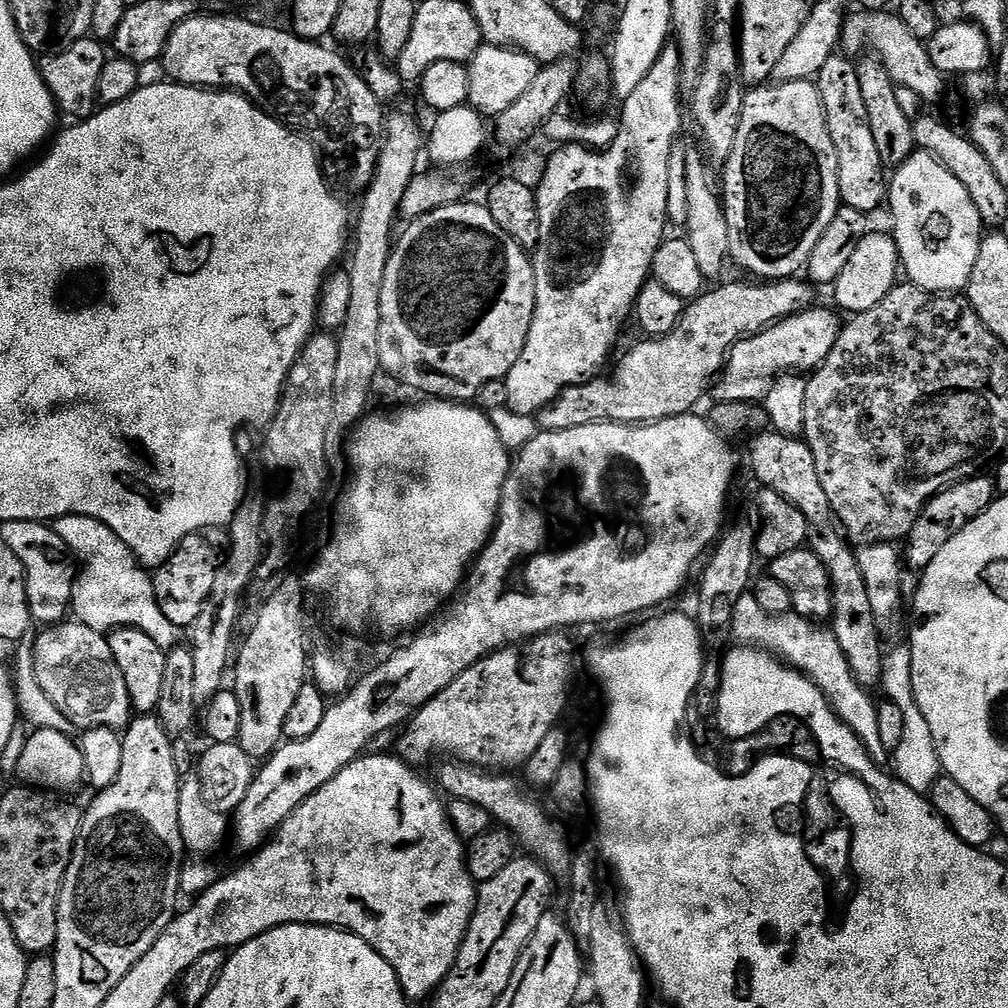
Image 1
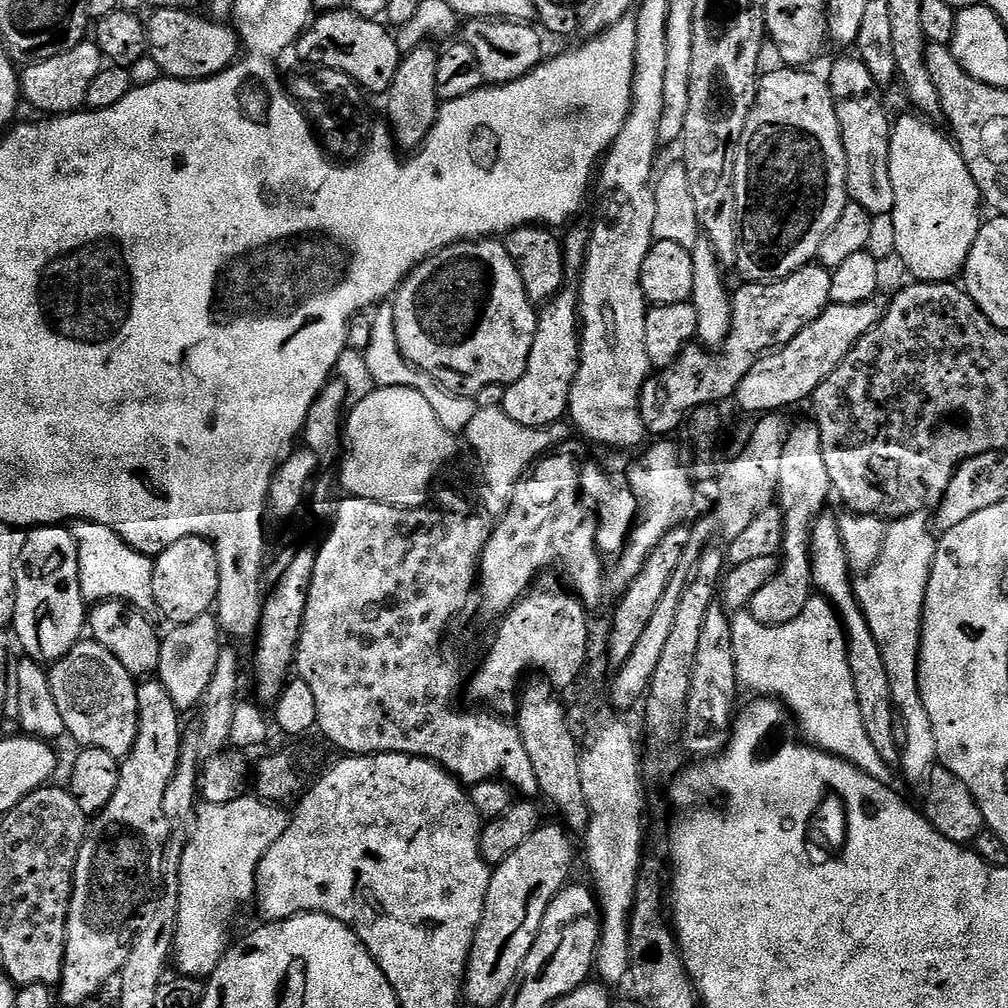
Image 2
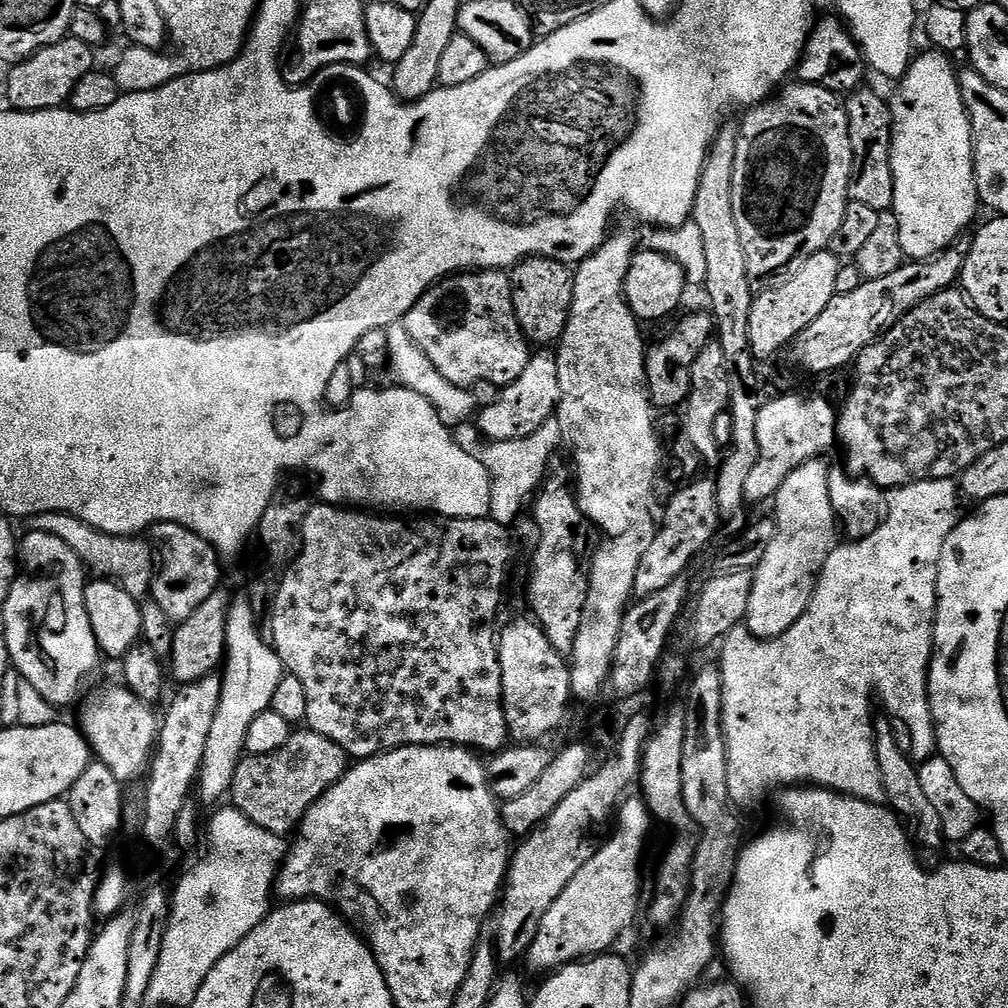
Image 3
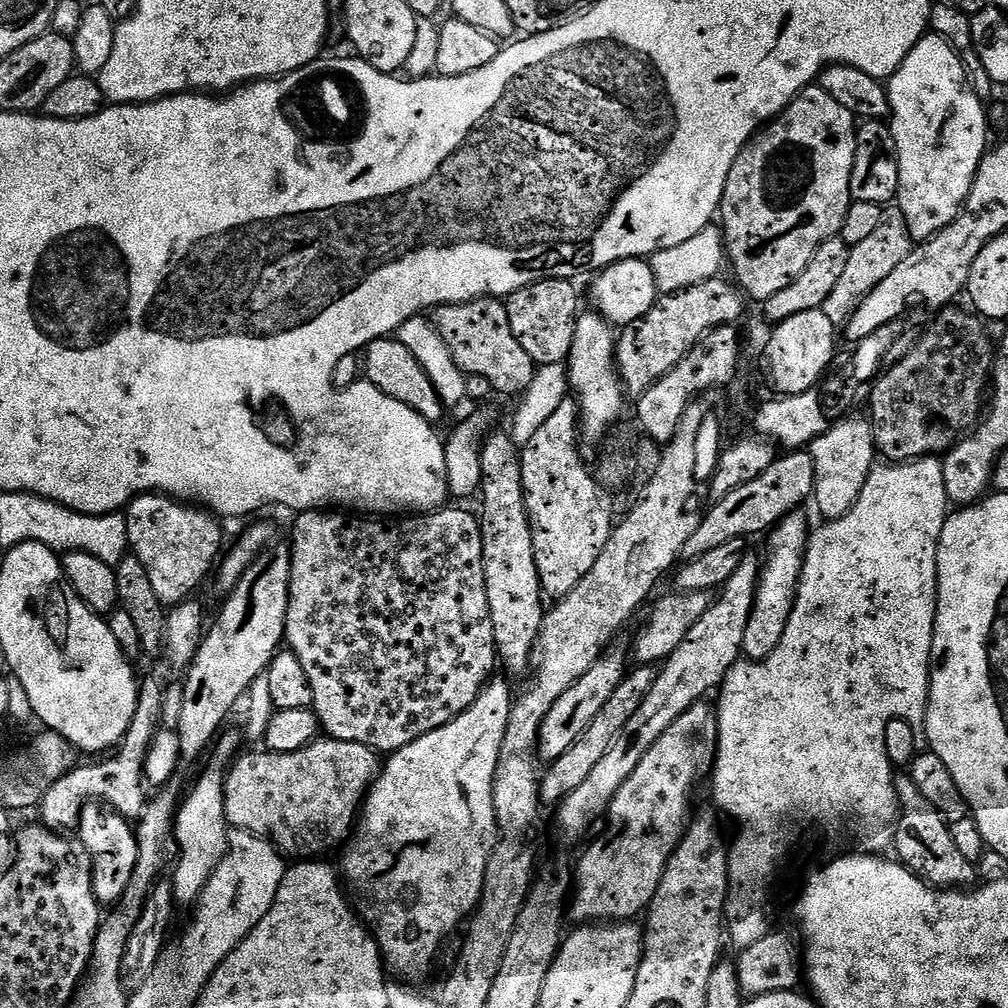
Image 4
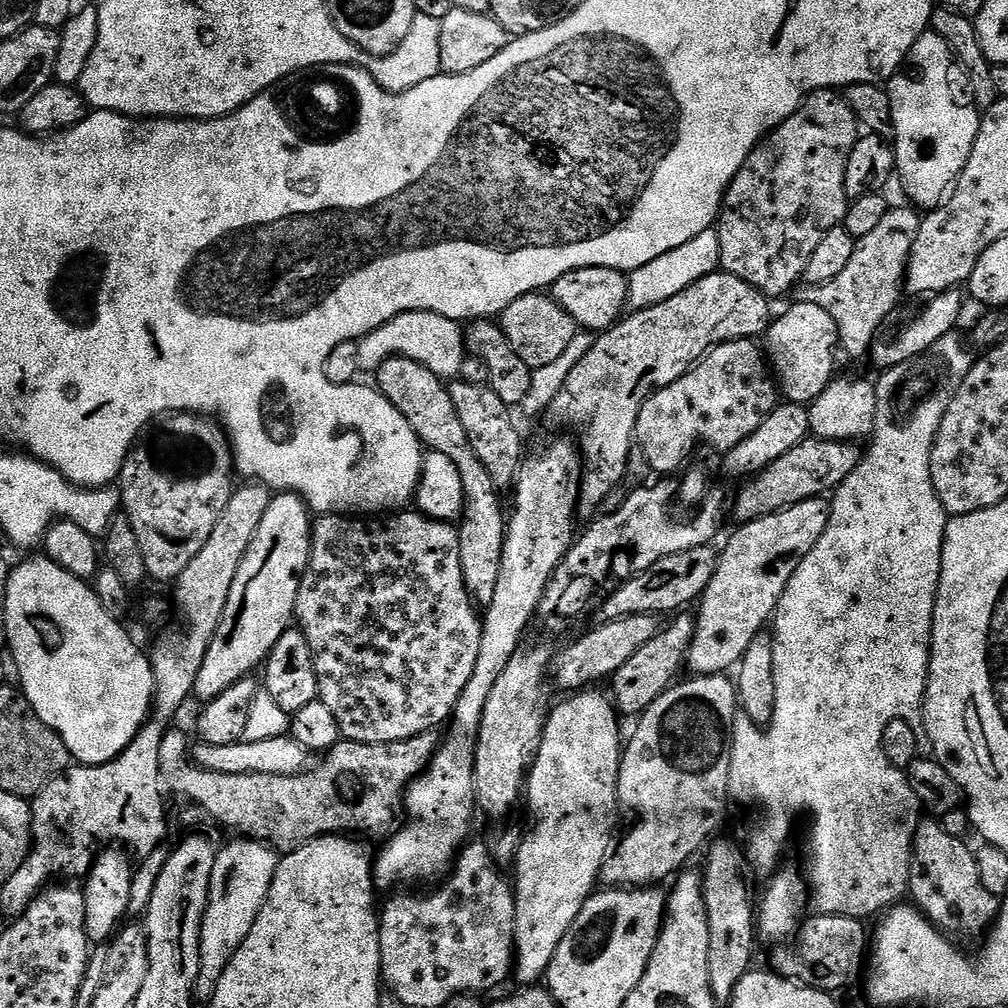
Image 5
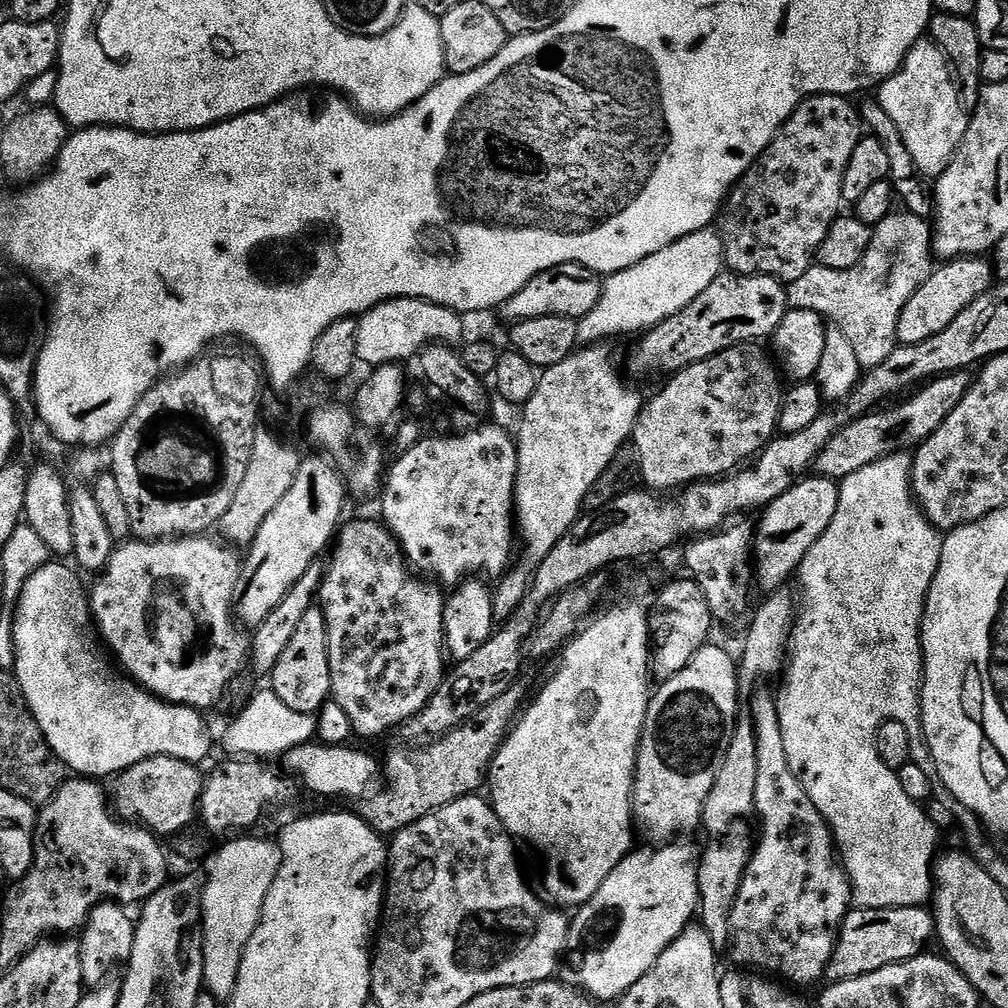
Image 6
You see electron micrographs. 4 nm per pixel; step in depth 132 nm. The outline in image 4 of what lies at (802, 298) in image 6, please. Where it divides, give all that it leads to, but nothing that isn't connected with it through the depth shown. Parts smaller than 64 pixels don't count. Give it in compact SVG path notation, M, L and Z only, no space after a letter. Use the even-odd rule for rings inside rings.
M891 204L884 208L882 221L877 229L865 239L851 247L850 259L846 262L845 273L841 280L834 286L833 293L826 300L823 310L836 326L845 325L851 319L857 305L868 296L870 290L893 273L899 262L902 262L914 247L914 242L906 226L905 216L902 214L899 205Z

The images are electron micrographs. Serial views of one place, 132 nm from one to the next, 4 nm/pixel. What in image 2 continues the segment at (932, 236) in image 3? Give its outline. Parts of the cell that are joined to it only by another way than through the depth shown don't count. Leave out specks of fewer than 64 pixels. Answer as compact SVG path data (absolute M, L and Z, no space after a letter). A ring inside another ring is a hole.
M919 114L911 115L892 124L890 138L890 182L894 182L891 216L897 239L895 255L917 281L948 282L963 273L970 246L974 246L974 238L978 238L982 223L982 197L955 143L947 135L944 137L933 121Z

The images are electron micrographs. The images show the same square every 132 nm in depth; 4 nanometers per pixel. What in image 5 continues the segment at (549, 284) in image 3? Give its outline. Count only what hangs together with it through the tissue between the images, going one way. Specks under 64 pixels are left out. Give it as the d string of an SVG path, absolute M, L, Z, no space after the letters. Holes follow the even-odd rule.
M543 291L528 292L522 298L510 302L510 306L506 306L506 310L500 313L498 323L514 354L518 354L518 358L522 358L522 362L526 362L526 366L533 370L562 358L566 346L574 342L578 331L574 318L570 318L560 303Z

